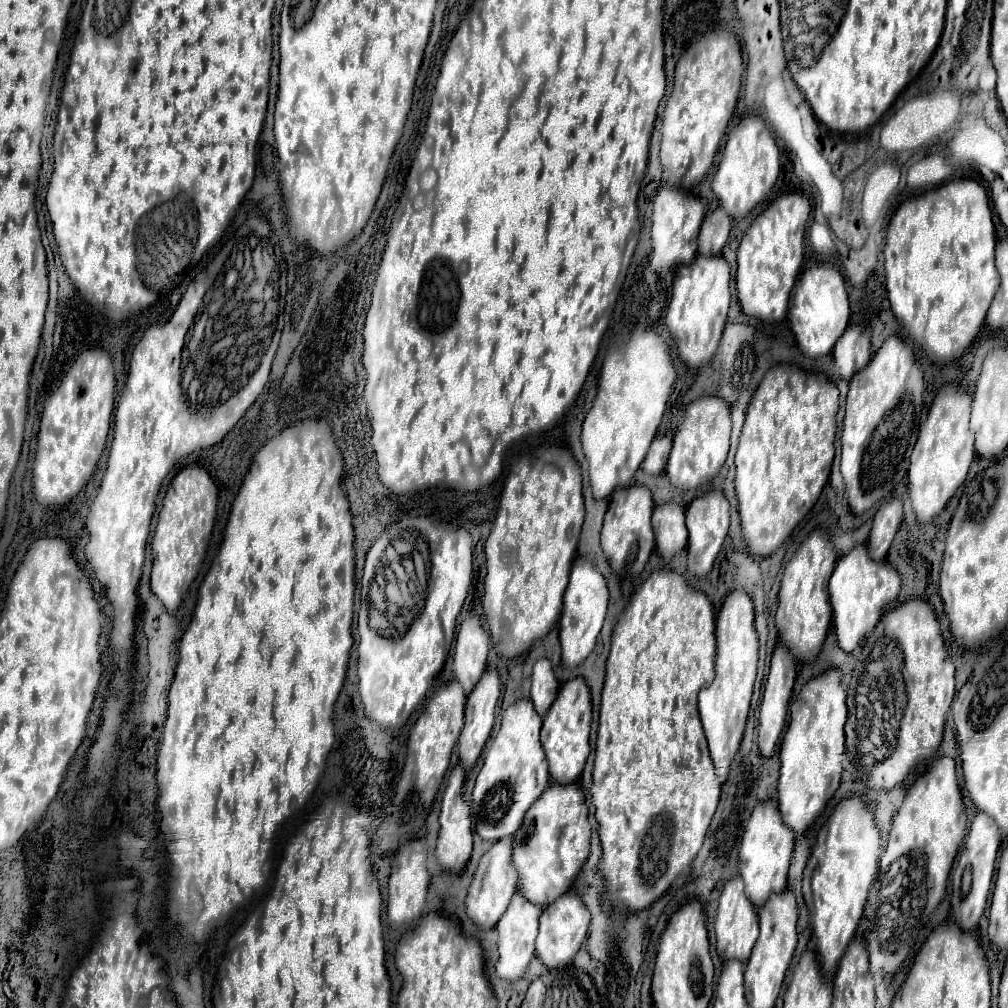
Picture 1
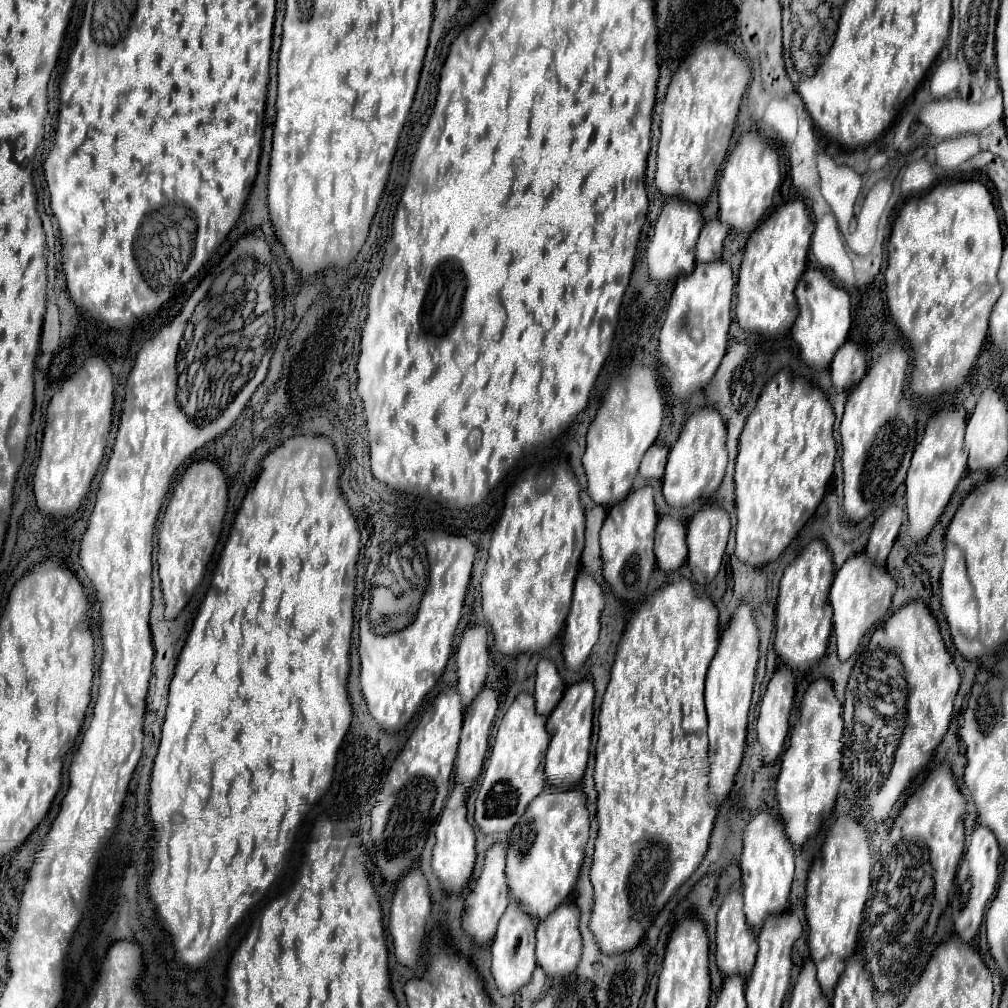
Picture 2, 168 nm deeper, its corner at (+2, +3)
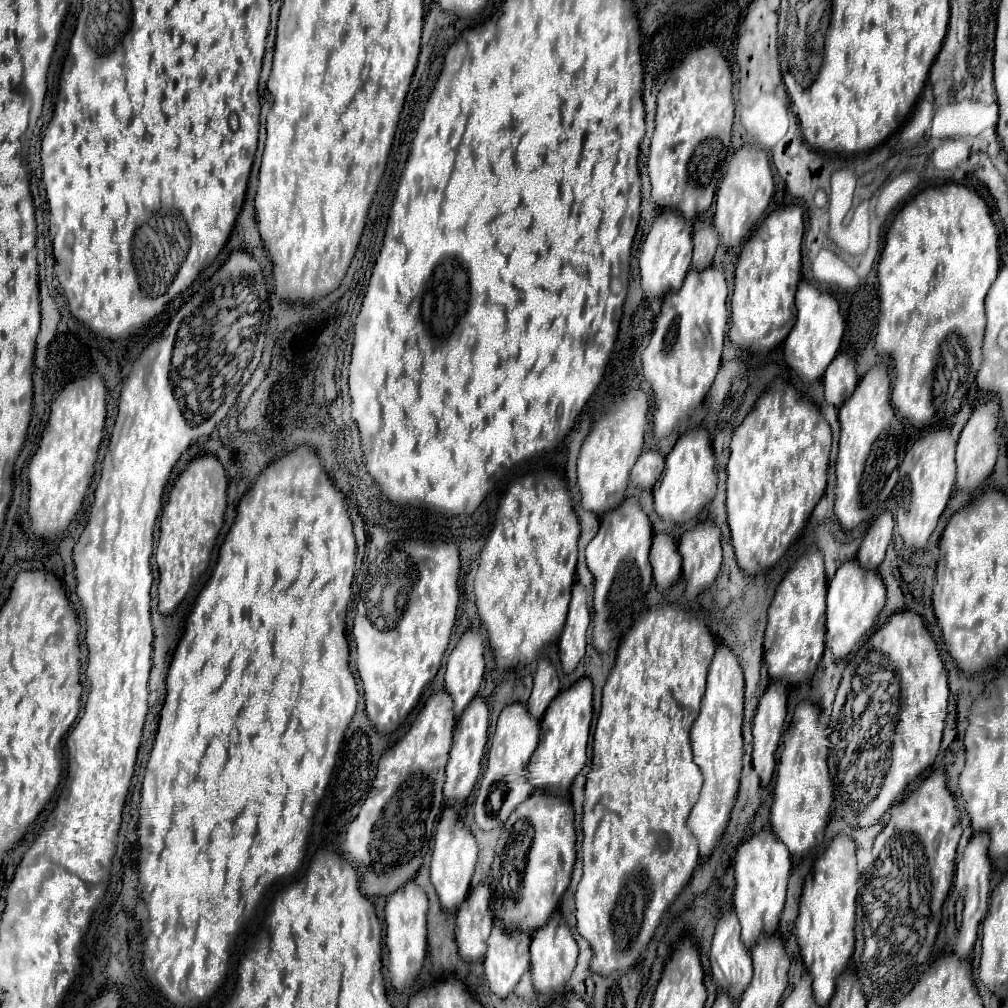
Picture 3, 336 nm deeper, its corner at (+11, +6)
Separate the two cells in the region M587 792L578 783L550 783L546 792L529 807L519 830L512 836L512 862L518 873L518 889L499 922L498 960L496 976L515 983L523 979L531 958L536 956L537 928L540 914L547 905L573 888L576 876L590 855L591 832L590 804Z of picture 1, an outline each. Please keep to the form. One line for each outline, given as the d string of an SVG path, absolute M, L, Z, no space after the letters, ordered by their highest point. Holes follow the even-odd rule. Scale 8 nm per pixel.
M550 783L546 792L529 807L519 830L512 836L512 862L518 873L518 889L531 903L537 904L541 909L553 904L555 900L573 888L576 876L582 870L590 855L591 832L594 824L590 821L590 804L583 802L588 800L587 792L578 783L558 784Z
M519 889L512 896L509 907L499 922L497 922L497 932L499 932L498 960L495 963L496 976L500 980L515 983L523 979L531 958L536 956L537 928L539 928L541 909L537 904L531 903Z

